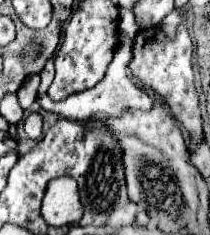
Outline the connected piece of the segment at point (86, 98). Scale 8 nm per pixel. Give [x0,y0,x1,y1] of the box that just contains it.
[37,45,153,119]

